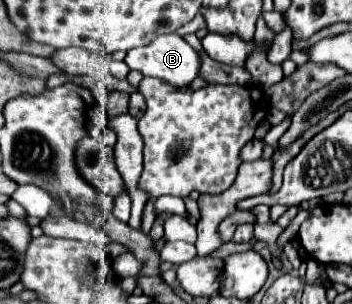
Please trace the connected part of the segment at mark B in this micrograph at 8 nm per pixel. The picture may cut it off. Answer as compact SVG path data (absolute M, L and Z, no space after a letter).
M162 34L160 38L154 38L150 44L128 50L124 62L130 66L130 70L138 70L144 76L160 78L172 86L188 86L198 76L200 58L194 52L194 48L178 34Z

